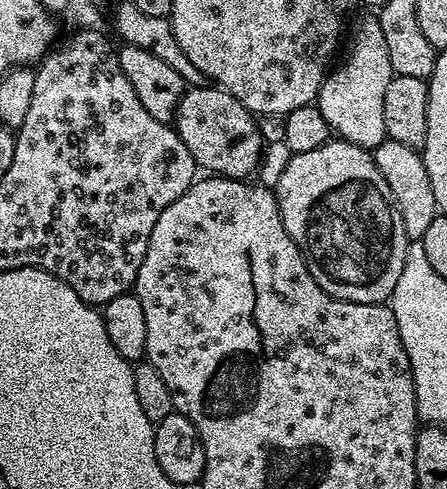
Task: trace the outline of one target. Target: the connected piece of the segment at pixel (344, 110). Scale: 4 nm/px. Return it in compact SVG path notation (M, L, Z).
M377 16L362 17L354 25L354 30L349 30L350 50L346 53L346 62L343 65L335 64L329 70L324 83L318 92L317 107L320 115L328 123L328 127L341 140L352 143L361 149L372 151L381 141L387 140L384 131L384 91L388 91L388 83L395 76L388 59L388 43L384 43L384 31L380 27Z

